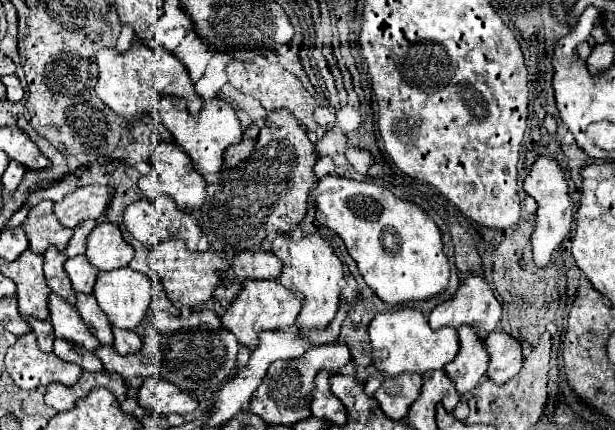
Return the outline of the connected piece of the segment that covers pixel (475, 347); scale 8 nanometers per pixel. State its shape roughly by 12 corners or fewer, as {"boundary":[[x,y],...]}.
{"boundary":[[459,329],[459,353],[445,365],[467,395],[485,375],[489,357],[475,329]]}

